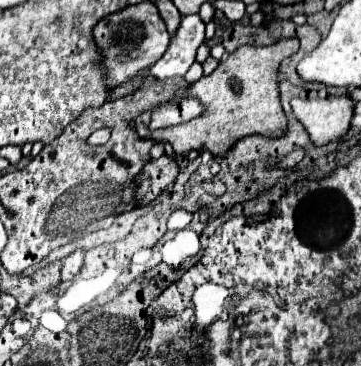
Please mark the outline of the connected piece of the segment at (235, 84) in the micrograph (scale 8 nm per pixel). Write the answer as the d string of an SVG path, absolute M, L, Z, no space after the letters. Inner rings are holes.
M288 38L264 48L240 46L238 50L222 58L210 76L202 76L198 82L186 88L186 96L196 96L202 104L202 116L178 126L150 130L150 112L142 112L140 116L130 120L130 126L138 132L138 136L146 140L172 144L178 156L188 156L188 152L192 150L208 150L214 156L222 156L238 138L254 132L264 136L280 136L286 128L286 116L280 106L276 76L280 62L294 52L298 52L298 38Z

